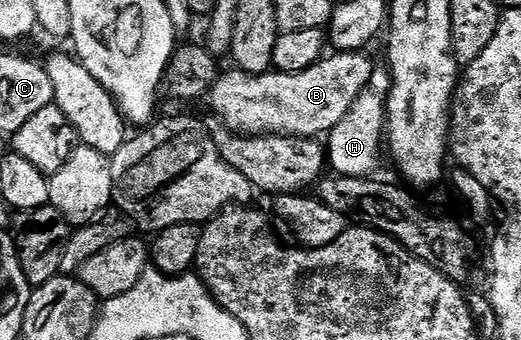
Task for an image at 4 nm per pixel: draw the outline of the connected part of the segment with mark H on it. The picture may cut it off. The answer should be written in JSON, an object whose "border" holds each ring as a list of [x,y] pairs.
{"border":[[[377,67],[370,82],[362,90],[360,97],[350,106],[346,118],[338,122],[326,136],[326,160],[331,171],[338,176],[371,177],[380,160],[382,137],[386,132],[386,105],[388,91],[392,88],[392,77],[387,67]]]}

